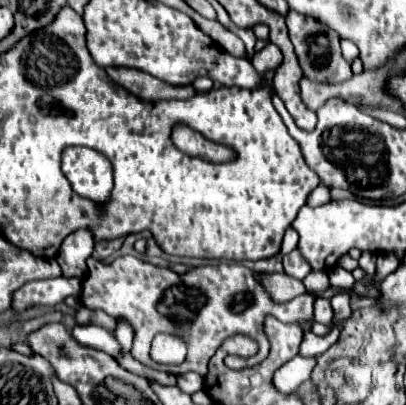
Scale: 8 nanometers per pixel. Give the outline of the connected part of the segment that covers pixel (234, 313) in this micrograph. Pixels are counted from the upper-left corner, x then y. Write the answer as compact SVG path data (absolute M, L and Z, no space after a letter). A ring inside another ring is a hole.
M122 255L112 263L102 263L94 257L88 259L88 277L84 279L82 303L90 309L104 309L114 319L128 319L134 327L134 347L132 355L148 367L158 371L168 371L172 375L182 375L186 371L196 371L200 375L208 373L208 361L232 333L244 333L258 341L260 351L250 359L226 361L230 369L254 367L268 357L270 343L264 333L264 319L268 315L284 323L304 323L310 329L314 317L314 295L304 293L286 303L276 303L256 281L254 273L240 265L204 265L188 269L182 277L168 267L158 267L146 263L134 255ZM156 333L178 333L186 337L188 355L180 365L160 365L150 359L150 345Z

